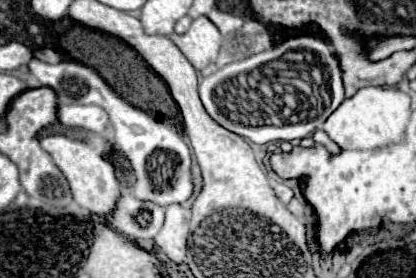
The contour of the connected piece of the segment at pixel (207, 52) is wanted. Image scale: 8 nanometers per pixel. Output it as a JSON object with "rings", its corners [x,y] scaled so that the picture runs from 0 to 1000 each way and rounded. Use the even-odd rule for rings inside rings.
{"rings":[[[481,58],[462,79],[447,122],[413,122],[409,144],[433,173],[433,187],[471,252],[486,252],[519,216],[534,129],[495,58]]]}

